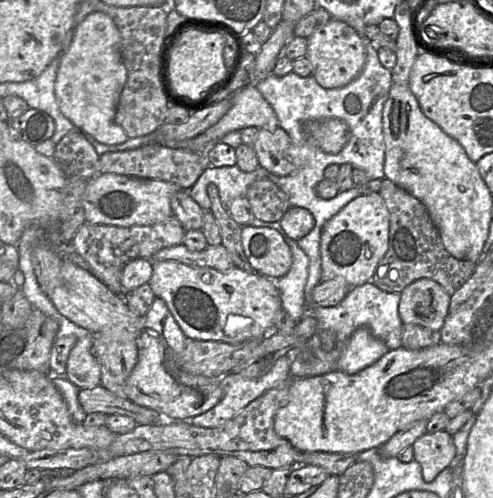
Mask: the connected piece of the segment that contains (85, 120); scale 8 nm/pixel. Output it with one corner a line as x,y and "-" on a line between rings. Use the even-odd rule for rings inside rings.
92,12
74,29
73,40
61,59
55,96
62,114
81,132
105,145
124,143
128,137
115,122
127,70
120,52
120,33
113,20
104,12

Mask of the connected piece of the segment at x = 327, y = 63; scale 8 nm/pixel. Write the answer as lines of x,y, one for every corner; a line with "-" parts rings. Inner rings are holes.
331,18
326,24
319,24
307,38
306,58
312,65
312,76
325,89
344,87
362,71
367,51
363,38
347,23

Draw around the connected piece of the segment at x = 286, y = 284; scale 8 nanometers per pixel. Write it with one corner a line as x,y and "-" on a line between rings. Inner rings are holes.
254,218
247,226
273,228
289,245
293,257
292,266
286,275
272,280
280,292
282,308
291,320
299,322
306,315
305,286
309,274
308,256
296,241
287,236
280,222
265,222

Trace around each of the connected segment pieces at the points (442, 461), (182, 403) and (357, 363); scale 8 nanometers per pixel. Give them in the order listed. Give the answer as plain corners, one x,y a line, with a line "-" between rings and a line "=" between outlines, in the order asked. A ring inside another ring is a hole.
445,430
425,432
412,445
414,460
422,467
422,476
425,482
431,482
438,474
449,467
456,456
456,447
453,436
=
155,297
138,337
138,361
125,382
126,398
155,410
169,421
188,421
213,408
223,396
219,378
193,375
178,366
178,355
186,340
165,301
=
357,329
344,346
337,361
337,370
353,375
377,362
389,349
369,329

